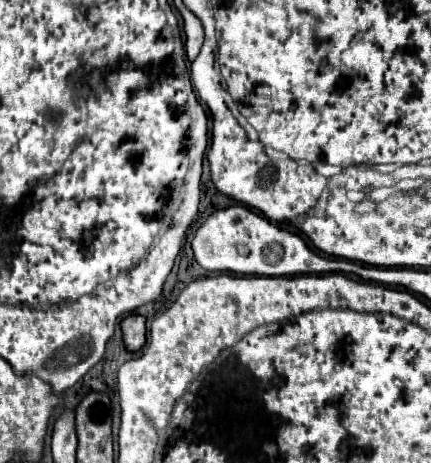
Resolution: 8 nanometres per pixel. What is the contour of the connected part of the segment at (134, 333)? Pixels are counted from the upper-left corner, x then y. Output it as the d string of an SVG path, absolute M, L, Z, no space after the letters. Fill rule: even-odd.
M130 314L122 320L122 334L124 334L124 344L128 350L140 350L146 342L146 318Z

